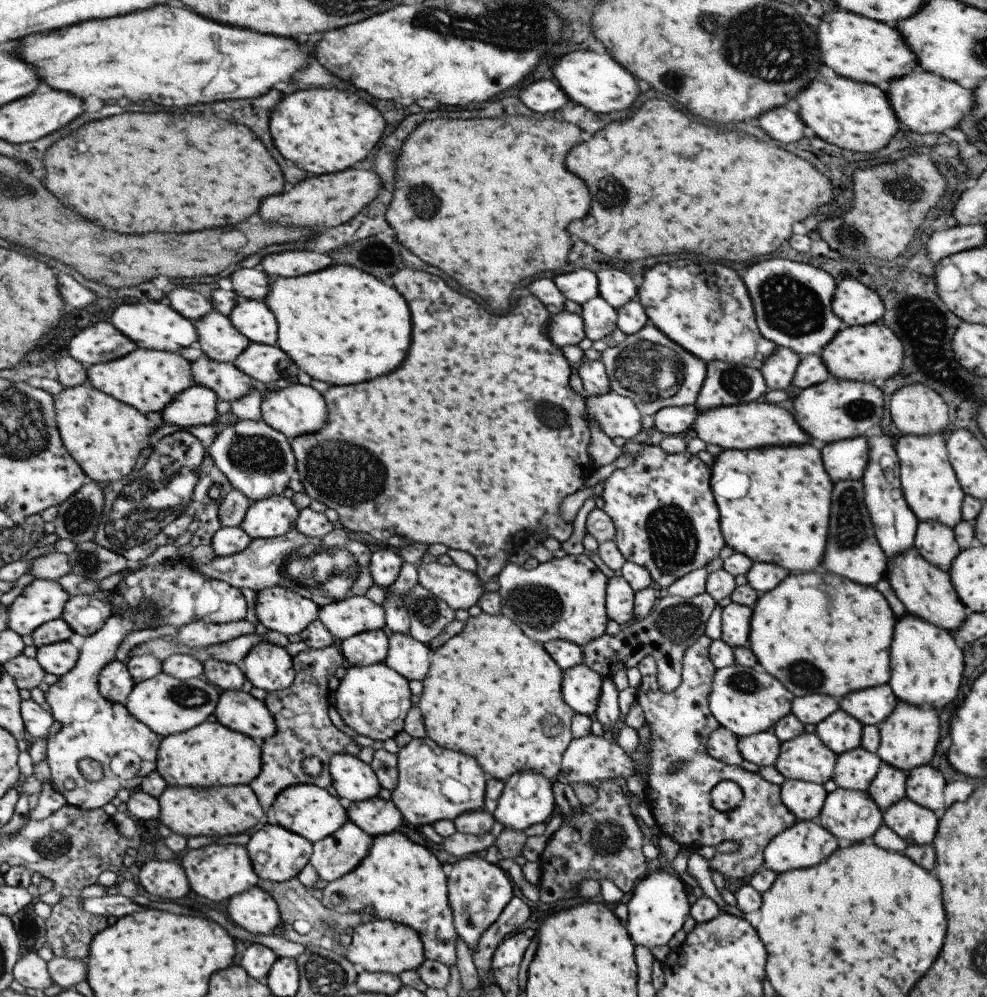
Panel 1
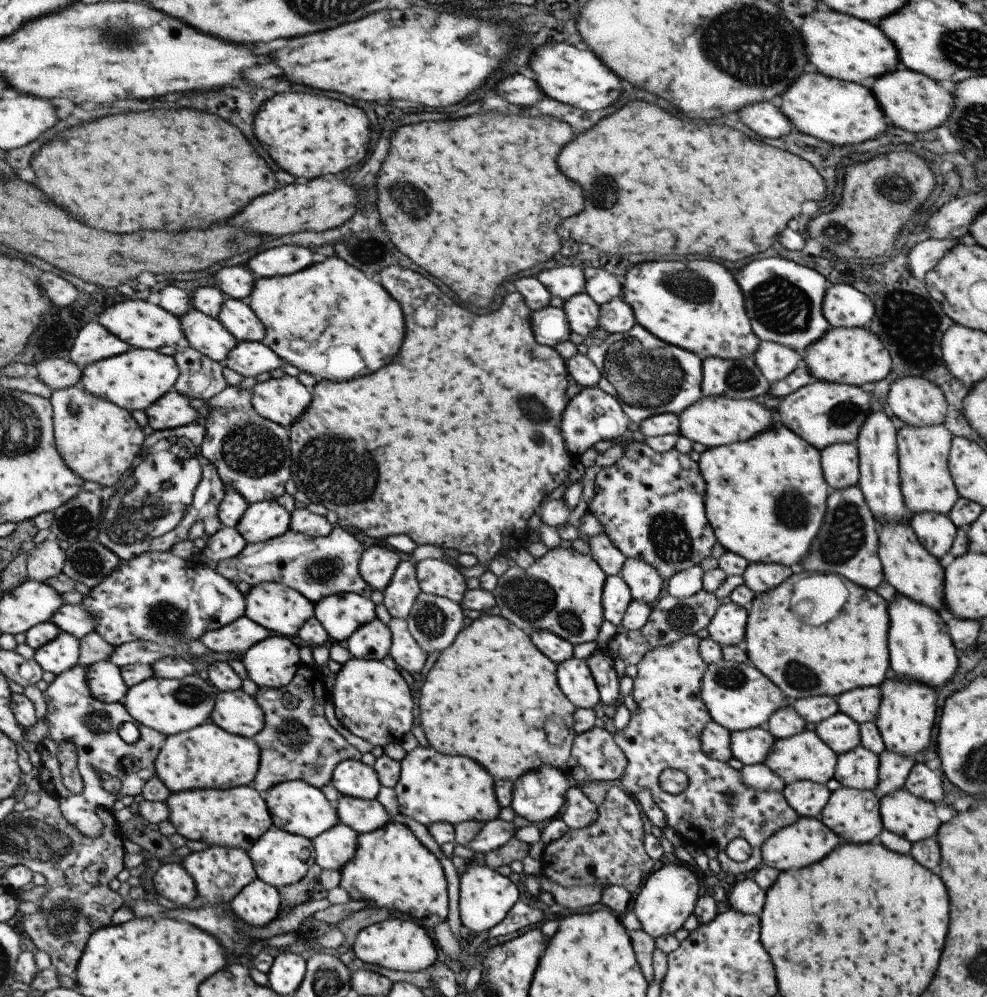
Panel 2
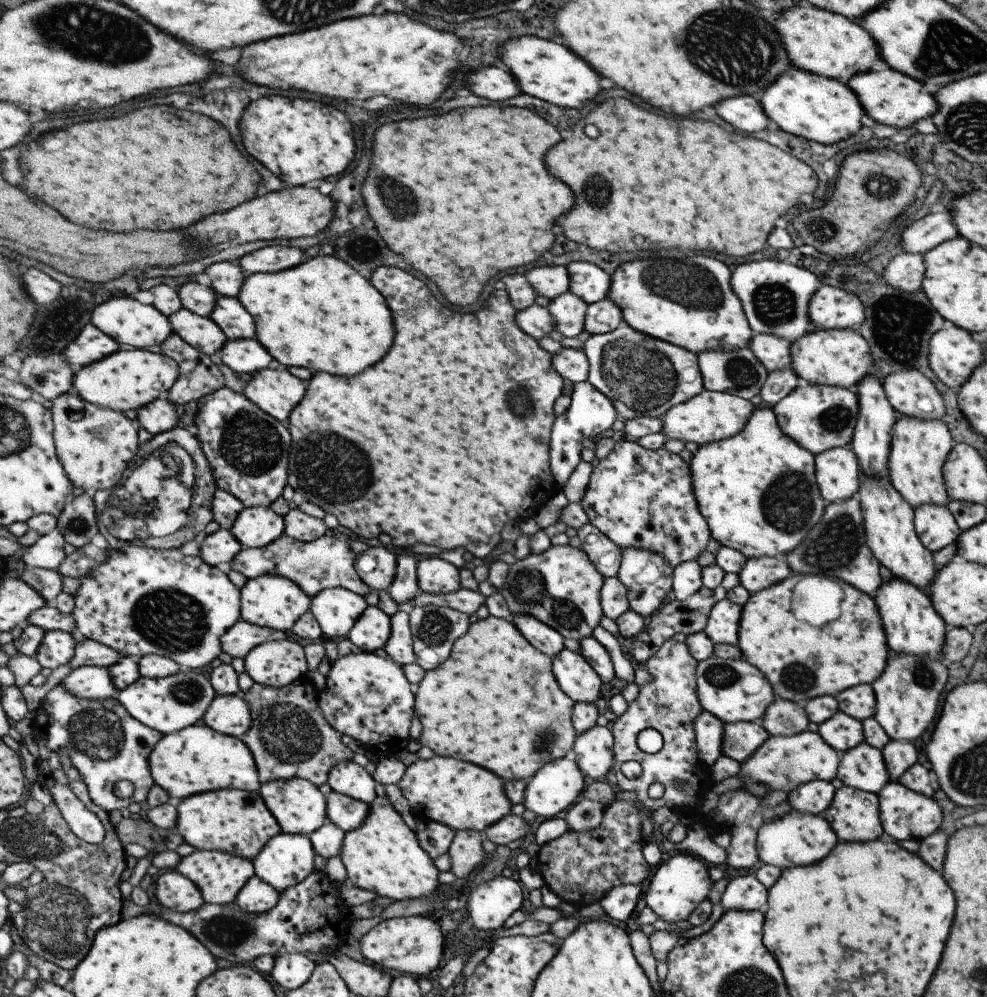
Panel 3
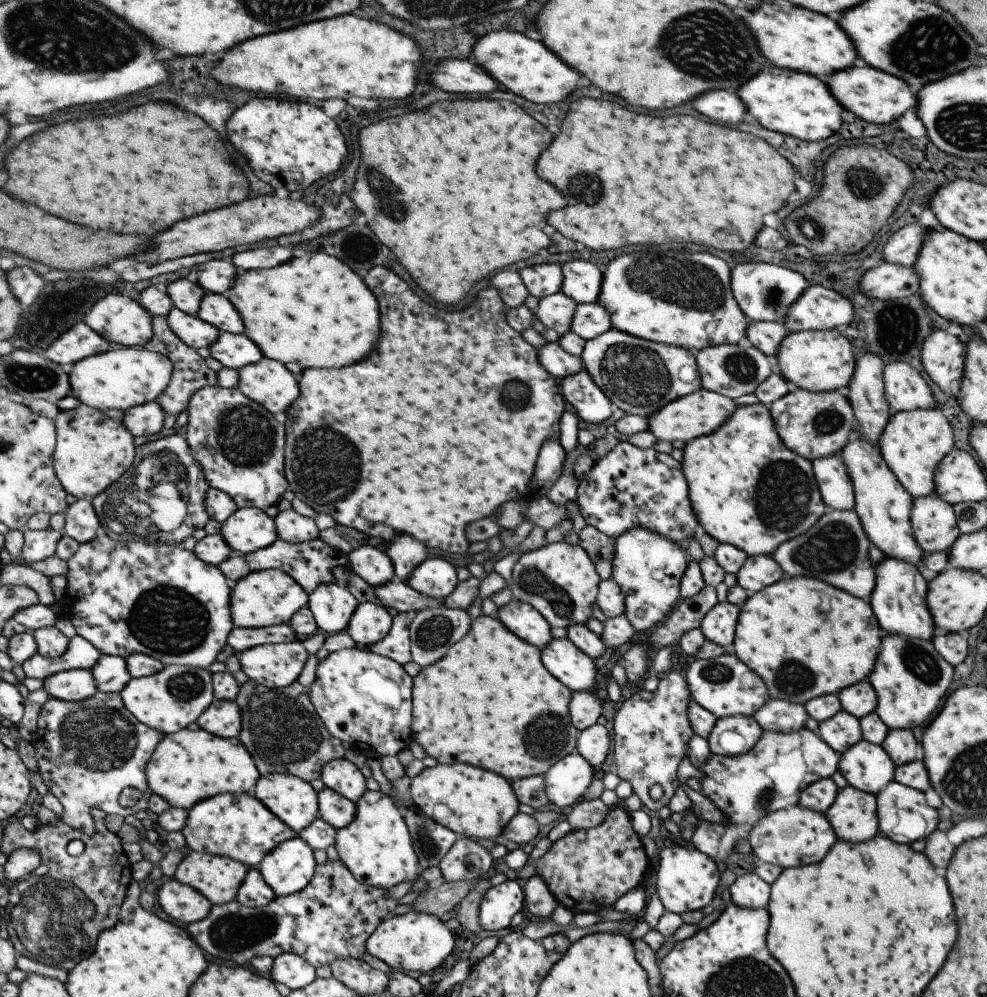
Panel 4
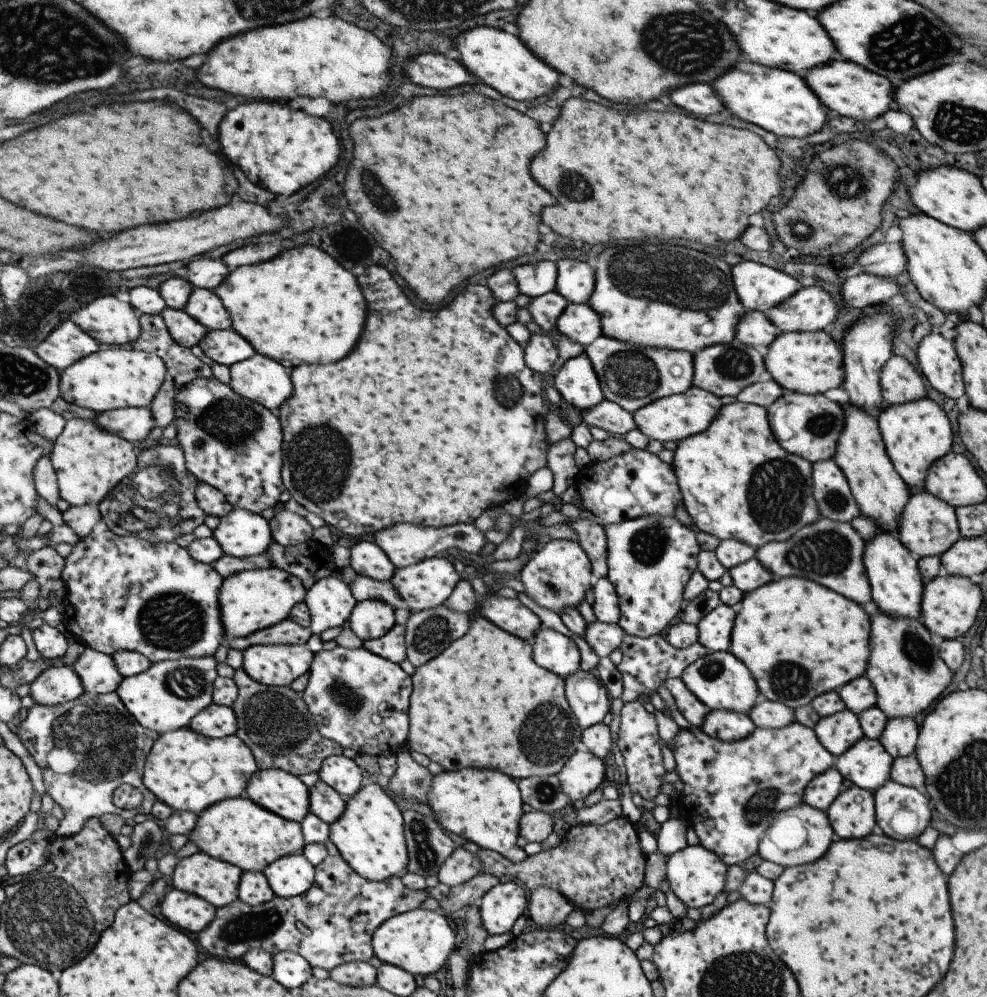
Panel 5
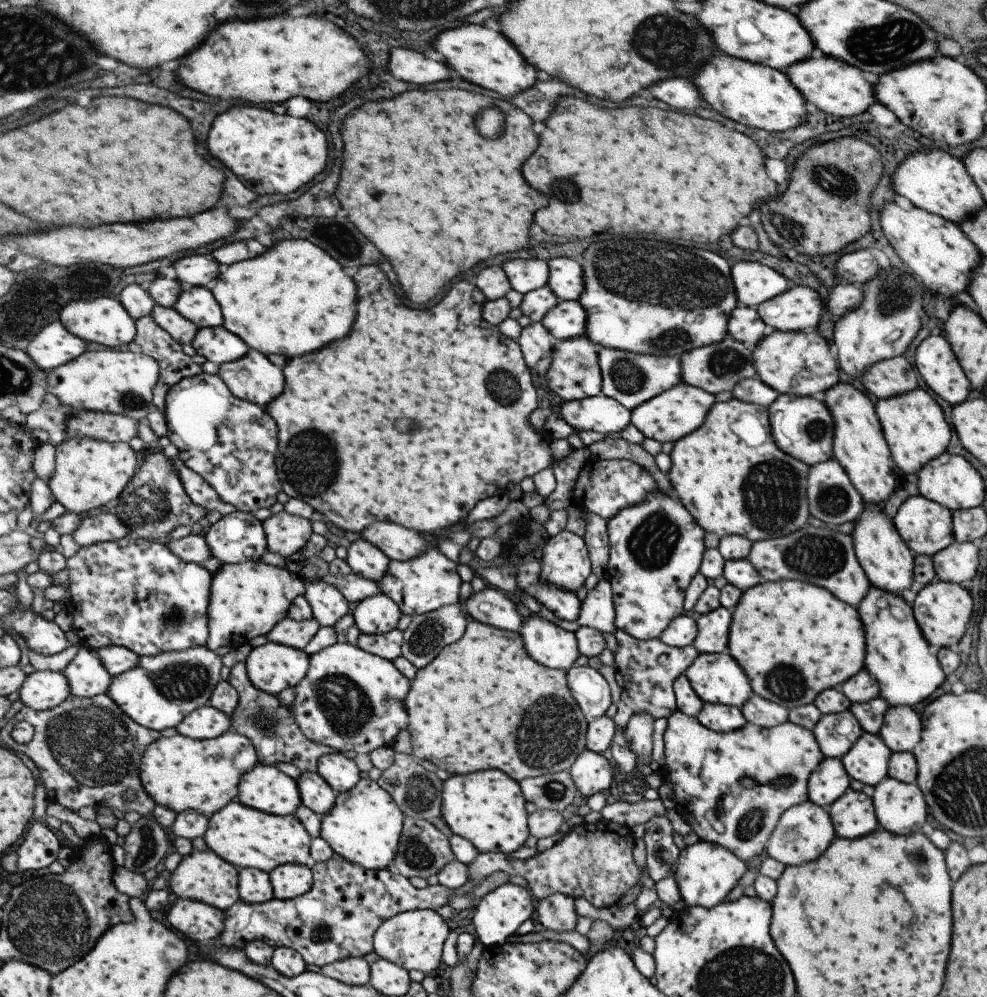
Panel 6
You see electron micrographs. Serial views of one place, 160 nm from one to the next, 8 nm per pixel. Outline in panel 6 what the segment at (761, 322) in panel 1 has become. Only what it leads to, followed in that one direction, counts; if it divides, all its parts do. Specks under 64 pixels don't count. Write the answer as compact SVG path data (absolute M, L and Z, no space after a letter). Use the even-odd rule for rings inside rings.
M738 261L730 268L737 305L755 308L785 292L790 282L778 272L751 261Z

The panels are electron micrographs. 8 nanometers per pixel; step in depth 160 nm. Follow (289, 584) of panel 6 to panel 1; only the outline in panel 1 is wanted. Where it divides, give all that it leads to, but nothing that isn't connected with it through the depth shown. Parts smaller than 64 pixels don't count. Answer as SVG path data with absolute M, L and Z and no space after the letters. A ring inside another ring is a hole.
M283 586L265 588L257 593L256 605L252 608L254 618L259 620L269 631L277 631L287 636L301 634L314 620L319 619L322 607L313 600L304 598L299 592L293 592Z

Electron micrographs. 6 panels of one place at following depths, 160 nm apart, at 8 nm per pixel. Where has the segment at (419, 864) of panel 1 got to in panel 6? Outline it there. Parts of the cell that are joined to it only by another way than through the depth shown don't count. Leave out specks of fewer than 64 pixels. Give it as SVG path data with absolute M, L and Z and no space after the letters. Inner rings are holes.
M363 778L353 790L338 793L338 802L324 816L321 837L331 845L336 856L374 871L383 870L390 868L402 822L402 811L390 793L375 781Z

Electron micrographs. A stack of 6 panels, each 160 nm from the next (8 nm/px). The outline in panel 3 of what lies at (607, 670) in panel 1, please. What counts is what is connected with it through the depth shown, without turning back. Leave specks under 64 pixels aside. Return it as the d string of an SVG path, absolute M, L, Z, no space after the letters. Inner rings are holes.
M699 587L689 598L678 601L677 599L669 601L659 607L657 611L645 619L643 630L638 633L632 642L632 656L639 662L645 662L650 656L653 656L657 649L666 641L670 640L673 634L682 632L685 635L696 633L705 626L709 611L716 603L712 590L707 587Z

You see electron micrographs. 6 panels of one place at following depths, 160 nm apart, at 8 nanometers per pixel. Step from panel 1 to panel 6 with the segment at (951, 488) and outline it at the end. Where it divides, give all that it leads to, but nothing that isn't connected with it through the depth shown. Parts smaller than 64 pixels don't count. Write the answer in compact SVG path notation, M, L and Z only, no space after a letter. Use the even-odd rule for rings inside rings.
M920 387L897 396L877 399L874 409L881 425L883 438L900 475L916 474L929 459L946 451L952 435L951 428L945 422L937 403Z

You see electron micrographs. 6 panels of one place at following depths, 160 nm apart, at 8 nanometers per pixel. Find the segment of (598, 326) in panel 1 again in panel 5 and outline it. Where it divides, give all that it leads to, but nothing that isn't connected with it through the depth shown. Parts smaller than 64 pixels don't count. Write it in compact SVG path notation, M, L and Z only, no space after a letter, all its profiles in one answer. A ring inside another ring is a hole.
M554 290L546 292L538 297L530 297L530 302L526 305L530 312L530 320L535 322L539 328L549 337L551 343L557 348L557 337L553 334L555 321L565 306L567 301Z

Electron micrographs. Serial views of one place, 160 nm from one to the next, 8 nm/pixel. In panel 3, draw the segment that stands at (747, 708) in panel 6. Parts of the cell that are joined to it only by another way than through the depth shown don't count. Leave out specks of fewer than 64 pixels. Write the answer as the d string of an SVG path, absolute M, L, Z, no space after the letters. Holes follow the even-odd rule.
M775 697L760 716L758 723L768 735L791 736L807 729L808 718L803 704Z

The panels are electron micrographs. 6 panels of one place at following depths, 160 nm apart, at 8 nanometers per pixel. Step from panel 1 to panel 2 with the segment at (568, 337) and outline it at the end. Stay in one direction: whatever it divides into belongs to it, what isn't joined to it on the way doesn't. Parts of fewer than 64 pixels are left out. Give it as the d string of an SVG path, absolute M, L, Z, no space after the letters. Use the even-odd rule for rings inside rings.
M548 304L530 312L530 327L535 342L551 348L567 341L571 333L563 309Z

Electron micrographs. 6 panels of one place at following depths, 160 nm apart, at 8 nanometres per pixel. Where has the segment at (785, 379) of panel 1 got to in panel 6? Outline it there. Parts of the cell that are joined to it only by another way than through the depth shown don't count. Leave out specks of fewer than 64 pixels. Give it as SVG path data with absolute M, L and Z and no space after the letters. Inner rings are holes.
M737 305L728 316L727 334L740 343L757 344L774 330L768 327L753 307Z

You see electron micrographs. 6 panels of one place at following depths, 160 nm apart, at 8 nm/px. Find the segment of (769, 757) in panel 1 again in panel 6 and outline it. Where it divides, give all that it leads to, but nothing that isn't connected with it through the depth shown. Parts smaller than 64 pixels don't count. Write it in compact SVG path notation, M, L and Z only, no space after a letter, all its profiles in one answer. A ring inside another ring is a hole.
M702 703L695 717L699 724L718 733L734 731L746 722L737 707L715 703Z

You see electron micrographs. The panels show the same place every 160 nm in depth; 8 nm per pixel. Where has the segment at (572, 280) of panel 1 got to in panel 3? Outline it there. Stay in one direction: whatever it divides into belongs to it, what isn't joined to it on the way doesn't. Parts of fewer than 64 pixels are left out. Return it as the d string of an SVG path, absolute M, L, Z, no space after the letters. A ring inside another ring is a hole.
M561 265L531 268L524 277L537 295L545 296L549 301L563 294L569 286L567 271Z

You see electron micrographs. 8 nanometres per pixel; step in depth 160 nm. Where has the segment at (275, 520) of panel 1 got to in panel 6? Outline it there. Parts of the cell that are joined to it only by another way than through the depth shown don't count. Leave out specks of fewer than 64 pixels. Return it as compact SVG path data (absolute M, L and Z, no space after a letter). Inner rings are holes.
M245 511L222 516L210 527L205 538L212 556L228 565L259 560L268 551L263 521Z

